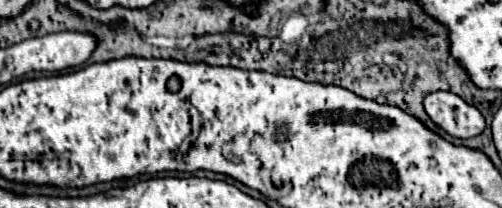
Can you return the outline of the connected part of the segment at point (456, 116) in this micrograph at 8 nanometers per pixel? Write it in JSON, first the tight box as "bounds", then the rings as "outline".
{"bounds":[424,92,486,138],"outline":[[[430,92],[424,96],[424,108],[434,124],[456,138],[472,138],[486,126],[484,116],[452,92]]]}

